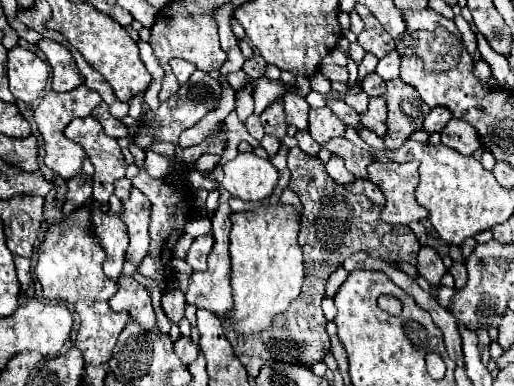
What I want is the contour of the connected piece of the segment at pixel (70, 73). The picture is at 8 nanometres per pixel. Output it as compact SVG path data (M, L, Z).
M46 38L38 42L38 48L44 52L48 64L52 66L52 88L56 92L68 92L84 82L68 48Z

